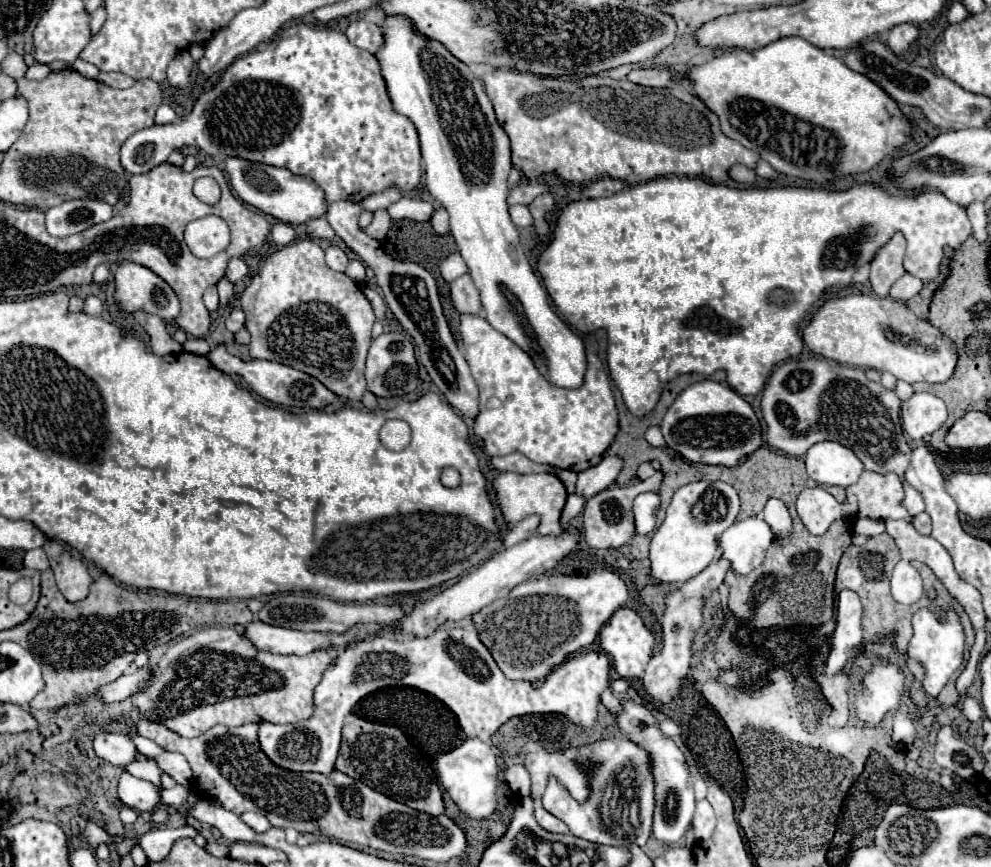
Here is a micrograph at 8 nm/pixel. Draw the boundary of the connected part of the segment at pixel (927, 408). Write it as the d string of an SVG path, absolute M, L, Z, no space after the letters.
M914 393L908 401L902 403L900 411L902 431L914 441L920 441L926 435L938 431L946 417L948 413L944 401L932 393Z

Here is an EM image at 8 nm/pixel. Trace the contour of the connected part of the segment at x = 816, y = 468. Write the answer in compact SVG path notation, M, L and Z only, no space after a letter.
M836 441L816 443L806 453L806 473L816 483L848 487L860 479L862 471L862 461L854 451Z

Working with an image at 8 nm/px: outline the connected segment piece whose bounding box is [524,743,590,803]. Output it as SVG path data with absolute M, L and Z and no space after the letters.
M528 743L526 747L526 769L532 777L532 795L536 799L542 797L546 789L546 781L550 775L556 775L558 781L570 791L576 801L586 801L590 795L590 773L586 773L580 765L564 755L564 751L548 753L536 743Z

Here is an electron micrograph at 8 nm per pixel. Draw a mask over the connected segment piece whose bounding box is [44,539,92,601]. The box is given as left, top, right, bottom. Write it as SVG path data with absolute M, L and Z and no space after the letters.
M48 539L44 543L44 551L50 559L50 567L56 575L56 583L58 583L58 589L62 591L62 595L68 601L86 599L90 583L92 583L92 577L90 577L86 563L72 557L64 549L64 545L56 539Z

